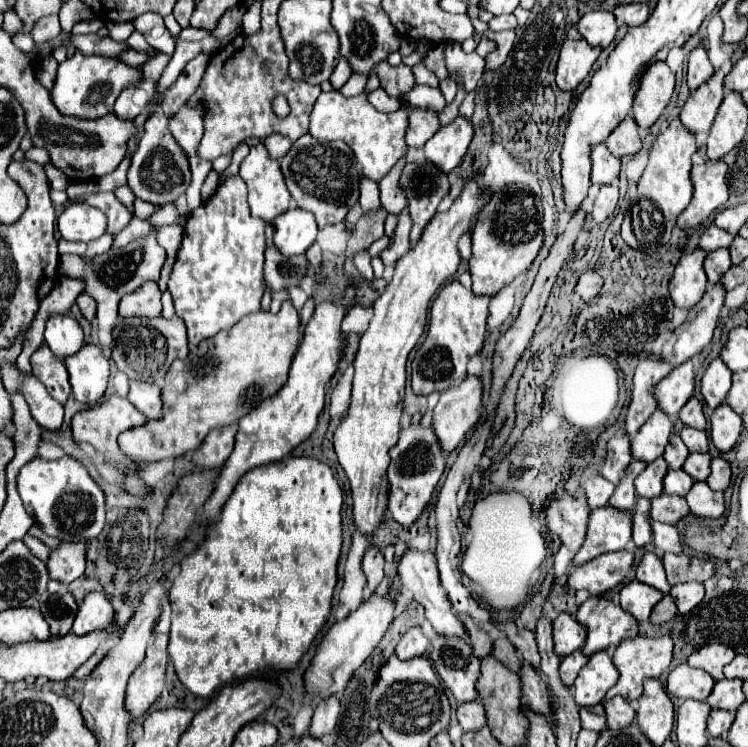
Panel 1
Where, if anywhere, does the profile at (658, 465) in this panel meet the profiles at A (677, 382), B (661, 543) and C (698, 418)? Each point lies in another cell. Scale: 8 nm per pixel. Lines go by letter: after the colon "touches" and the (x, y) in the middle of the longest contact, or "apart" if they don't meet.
A: apart
B: apart
C: apart

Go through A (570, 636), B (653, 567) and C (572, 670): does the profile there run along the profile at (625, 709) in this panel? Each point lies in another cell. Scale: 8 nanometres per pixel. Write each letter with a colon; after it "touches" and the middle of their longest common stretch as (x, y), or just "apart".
A: apart
B: apart
C: apart

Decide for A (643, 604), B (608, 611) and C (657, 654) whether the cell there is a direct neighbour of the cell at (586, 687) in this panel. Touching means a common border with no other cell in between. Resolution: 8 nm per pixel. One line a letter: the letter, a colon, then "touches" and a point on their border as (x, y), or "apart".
A: apart
B: touches (596, 652)
C: touches (618, 677)

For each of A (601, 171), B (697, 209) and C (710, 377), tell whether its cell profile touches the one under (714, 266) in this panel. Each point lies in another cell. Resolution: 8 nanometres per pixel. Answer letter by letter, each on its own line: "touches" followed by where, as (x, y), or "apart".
A: apart
B: apart
C: apart

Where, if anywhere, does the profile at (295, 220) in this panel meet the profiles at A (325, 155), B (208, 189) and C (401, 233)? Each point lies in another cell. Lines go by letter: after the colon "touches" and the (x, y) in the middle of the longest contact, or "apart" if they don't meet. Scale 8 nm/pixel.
A: touches (309, 213)
B: apart
C: apart

